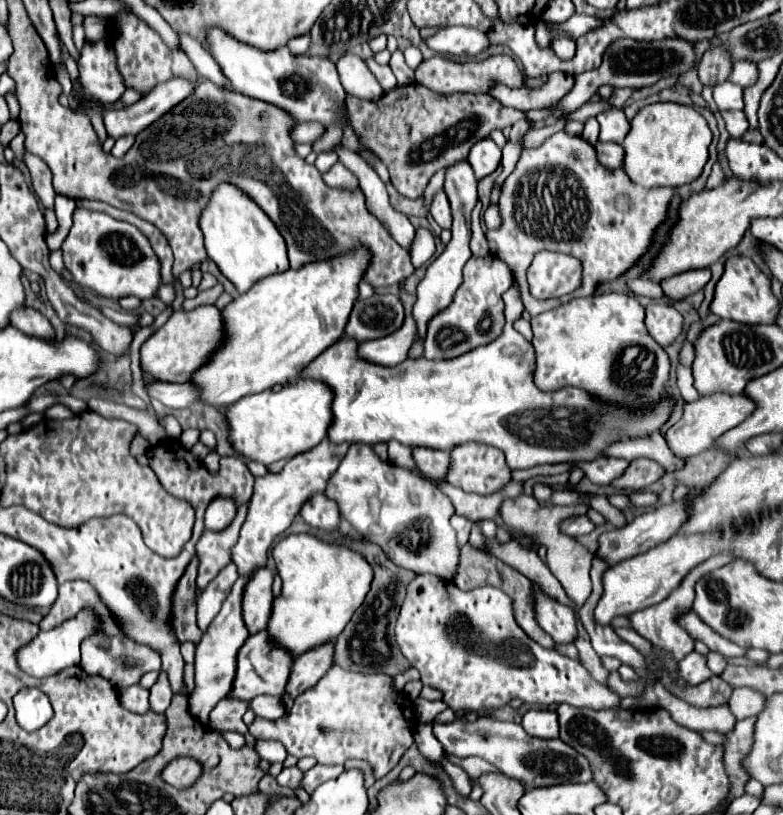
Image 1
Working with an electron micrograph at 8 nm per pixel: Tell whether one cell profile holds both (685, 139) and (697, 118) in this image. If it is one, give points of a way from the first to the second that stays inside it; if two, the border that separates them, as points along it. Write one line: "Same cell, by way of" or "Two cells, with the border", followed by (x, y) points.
Same cell, by way of (682, 133)

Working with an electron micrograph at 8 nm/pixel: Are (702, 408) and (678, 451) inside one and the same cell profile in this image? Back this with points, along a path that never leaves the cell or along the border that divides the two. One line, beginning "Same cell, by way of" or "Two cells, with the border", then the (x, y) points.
Same cell, by way of (687, 443)

